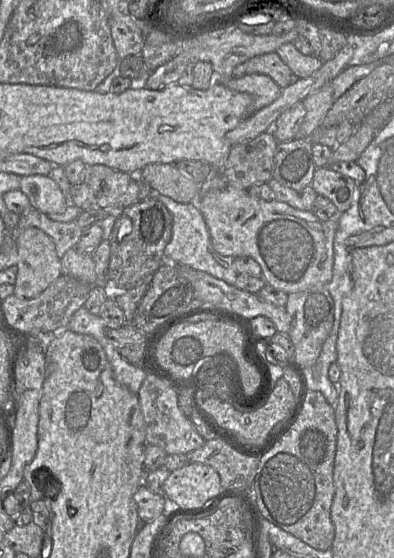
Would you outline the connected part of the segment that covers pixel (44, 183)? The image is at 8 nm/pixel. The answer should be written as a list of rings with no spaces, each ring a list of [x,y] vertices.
[[[49,175],[22,176],[19,189],[28,197],[33,208],[46,215],[63,213],[70,204]]]

